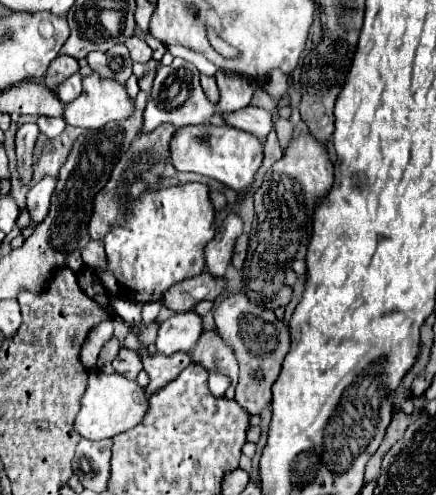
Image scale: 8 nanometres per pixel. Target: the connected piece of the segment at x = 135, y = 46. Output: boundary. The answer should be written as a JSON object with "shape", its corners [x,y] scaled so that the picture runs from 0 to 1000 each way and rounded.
{"shape":[[[296,75],[291,83],[287,83],[287,91],[291,91],[291,99],[296,99],[296,107],[300,107],[300,119],[305,123],[314,123],[314,127],[337,127],[342,119],[346,119],[346,95],[328,83],[328,79],[319,79],[319,75]]]}

